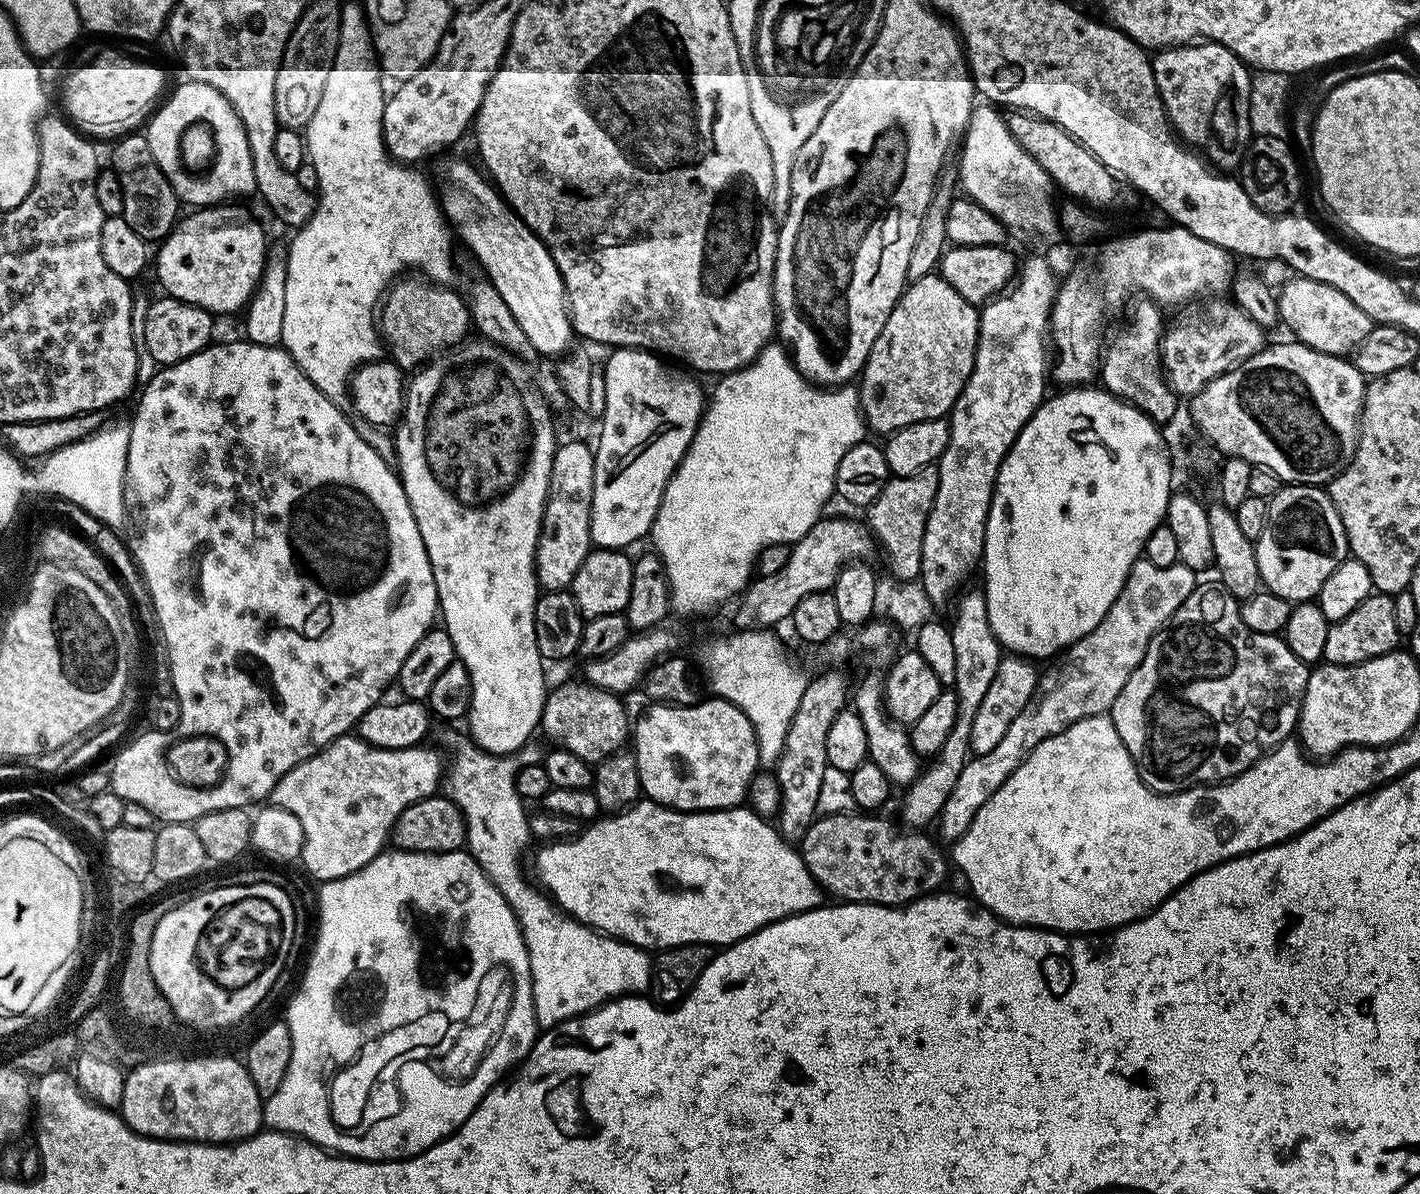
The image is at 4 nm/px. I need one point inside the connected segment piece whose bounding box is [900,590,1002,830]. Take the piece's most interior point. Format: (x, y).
(979, 654)

